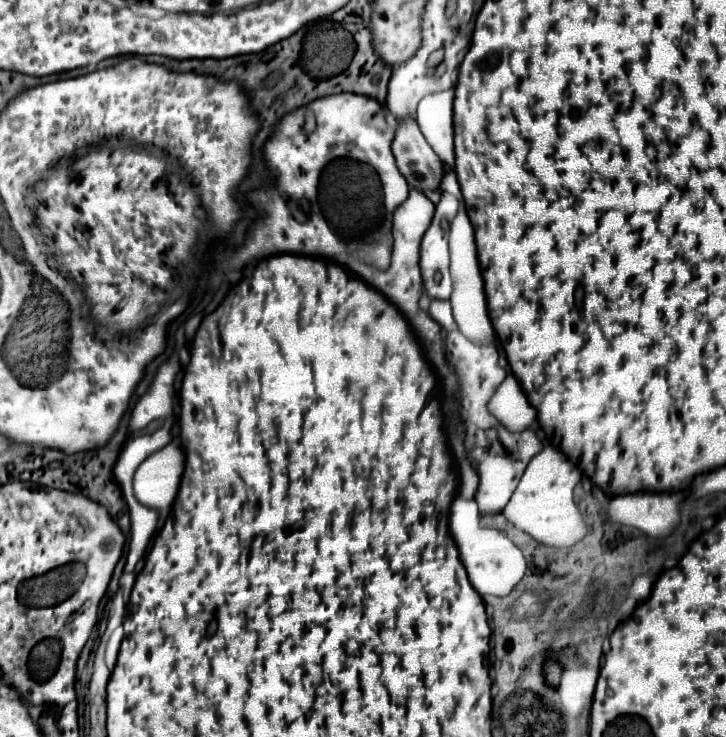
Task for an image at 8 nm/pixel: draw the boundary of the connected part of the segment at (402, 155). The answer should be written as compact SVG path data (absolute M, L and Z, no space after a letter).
M401 118L397 122L393 154L407 182L411 186L421 188L423 194L433 204L437 204L441 196L437 194L437 190L443 178L443 164L439 156L433 152L433 148L427 144L415 118Z

